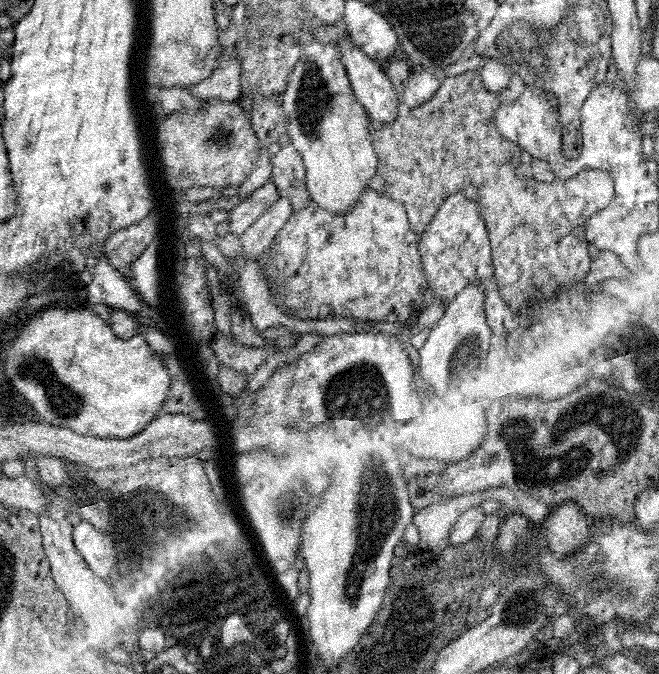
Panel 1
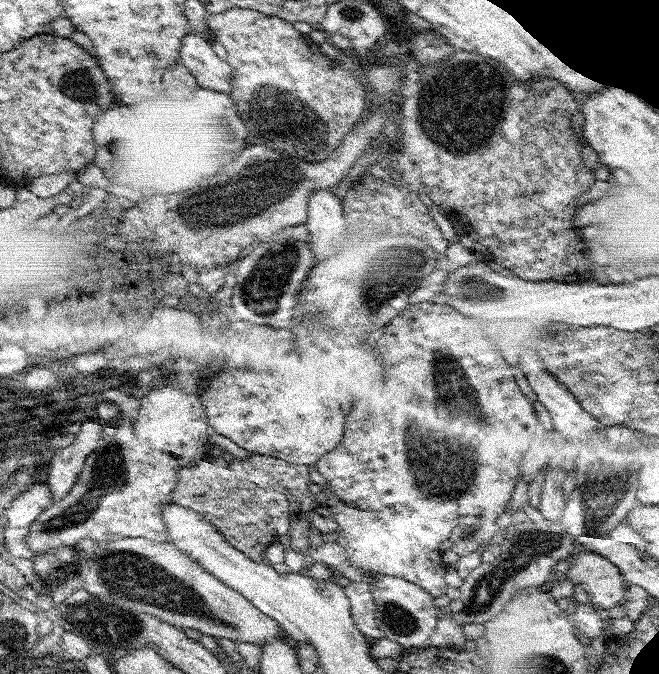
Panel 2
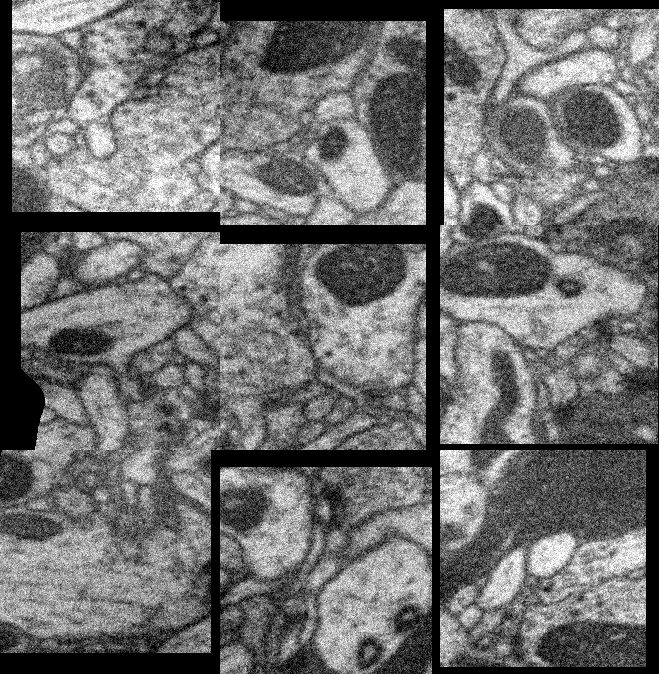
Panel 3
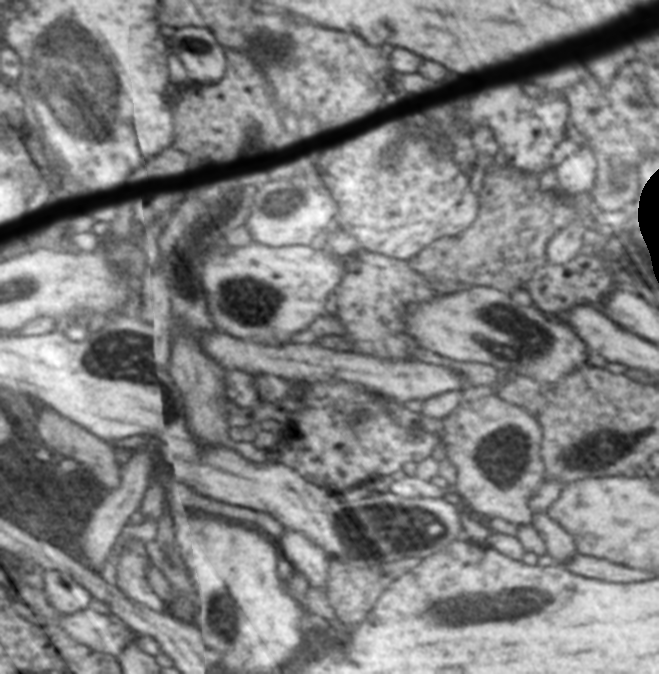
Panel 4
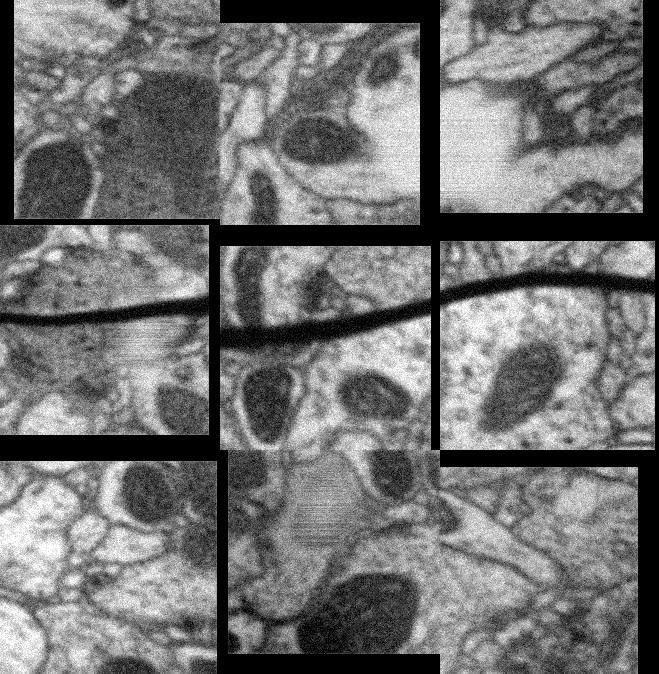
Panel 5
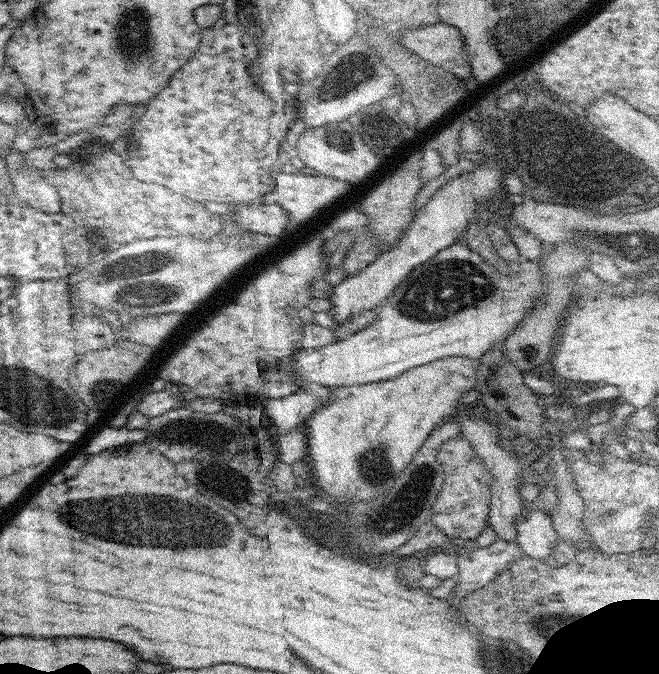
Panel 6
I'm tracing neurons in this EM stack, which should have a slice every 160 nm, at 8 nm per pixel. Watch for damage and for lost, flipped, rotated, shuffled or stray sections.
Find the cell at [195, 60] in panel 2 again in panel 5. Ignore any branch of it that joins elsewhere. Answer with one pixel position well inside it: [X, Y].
[123, 545]

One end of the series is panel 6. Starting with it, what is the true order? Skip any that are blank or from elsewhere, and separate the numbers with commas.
6, 4, 1, 3, 5, 2

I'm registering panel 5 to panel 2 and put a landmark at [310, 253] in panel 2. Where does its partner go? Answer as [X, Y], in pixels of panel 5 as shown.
[290, 449]

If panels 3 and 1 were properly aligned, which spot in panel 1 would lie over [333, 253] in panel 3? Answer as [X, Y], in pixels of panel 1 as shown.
[382, 376]

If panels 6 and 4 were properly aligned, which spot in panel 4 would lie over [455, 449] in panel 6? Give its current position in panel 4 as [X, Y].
[140, 522]

